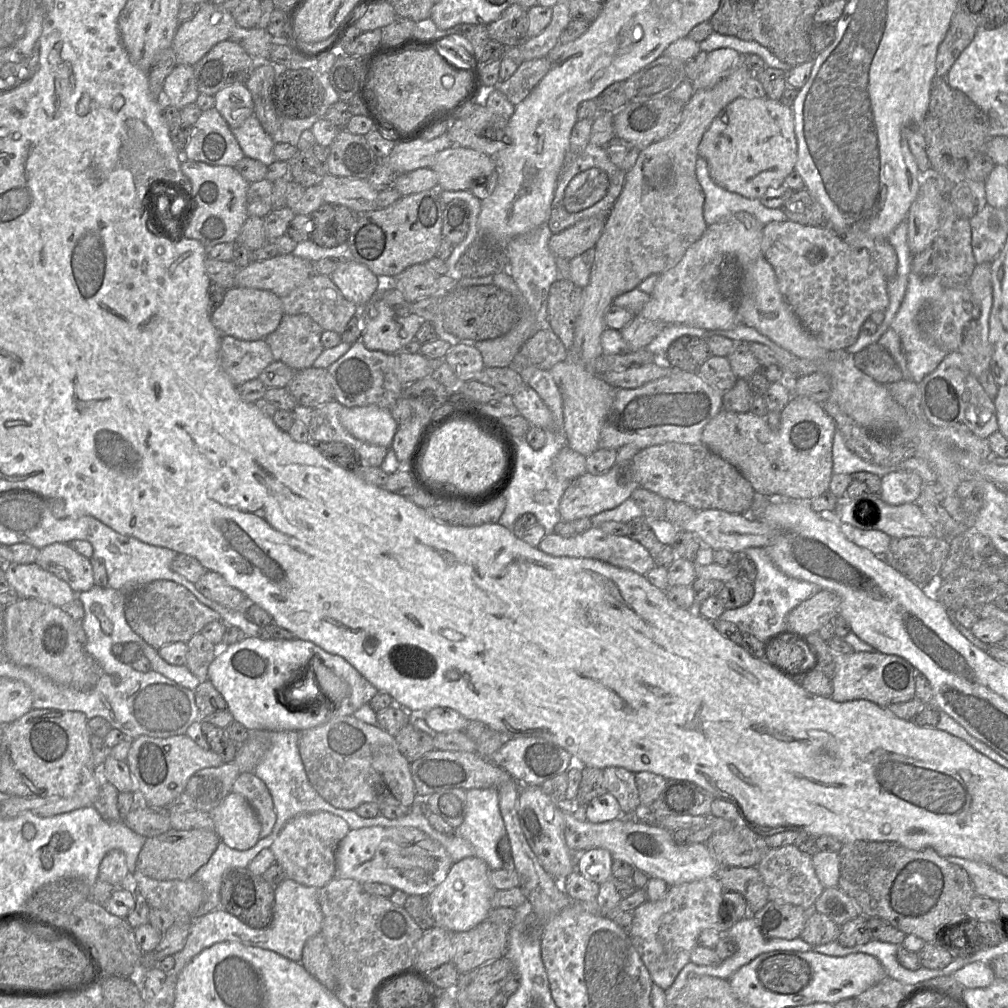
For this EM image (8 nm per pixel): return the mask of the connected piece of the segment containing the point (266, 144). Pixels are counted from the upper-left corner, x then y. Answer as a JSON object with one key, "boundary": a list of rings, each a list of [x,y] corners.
{"boundary":[[[252,114],[242,125],[231,129],[240,145],[244,156],[259,160],[268,166],[276,159],[274,156],[274,139],[262,127],[257,117]]]}

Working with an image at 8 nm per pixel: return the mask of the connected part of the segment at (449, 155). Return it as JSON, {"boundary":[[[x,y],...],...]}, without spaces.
{"boundary":[[[452,145],[437,154],[431,168],[437,175],[439,190],[462,191],[470,190],[477,181],[477,185],[484,183],[484,178],[490,176],[496,170],[496,162],[494,158],[482,152]]]}

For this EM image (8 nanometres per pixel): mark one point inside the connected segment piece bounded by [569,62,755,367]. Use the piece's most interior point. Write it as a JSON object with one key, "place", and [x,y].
{"place":[658,215]}

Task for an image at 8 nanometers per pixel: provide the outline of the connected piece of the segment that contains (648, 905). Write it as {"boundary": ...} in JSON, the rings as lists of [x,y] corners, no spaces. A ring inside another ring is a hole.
{"boundary":[[[716,876],[697,881],[669,886],[665,897],[656,902],[645,902],[634,910],[630,932],[631,941],[647,967],[652,981],[663,990],[669,989],[683,967],[690,962],[691,953],[698,946],[698,936],[704,930],[725,933],[730,929],[730,921],[723,914],[724,888]]]}

